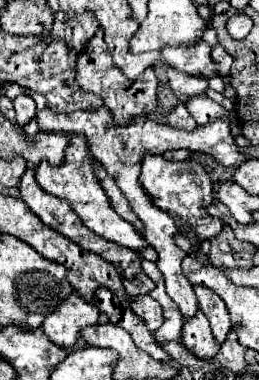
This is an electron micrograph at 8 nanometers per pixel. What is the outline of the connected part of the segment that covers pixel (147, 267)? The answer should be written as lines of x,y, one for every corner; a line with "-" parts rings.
143,259
141,265
143,265
143,271
155,281
155,289
149,295
163,307
163,317
165,317
165,323
161,325
159,331
153,333
153,337
159,343
165,343
165,341
181,341
181,329
183,329
185,319
181,317
175,301
165,293
161,271
157,271
157,267
153,265
153,261
145,261

